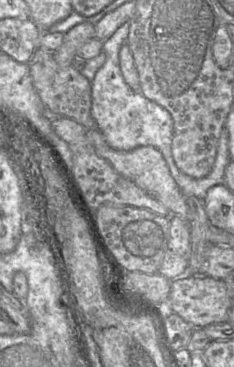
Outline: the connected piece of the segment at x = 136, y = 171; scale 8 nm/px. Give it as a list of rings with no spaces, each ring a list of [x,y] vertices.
[[[87,130],[86,137],[93,145],[97,155],[106,159],[119,174],[157,199],[171,215],[178,215],[186,220],[188,212],[186,197],[181,193],[172,178],[169,168],[158,149],[152,146],[140,146],[130,151],[115,150],[107,145],[99,130]]]

